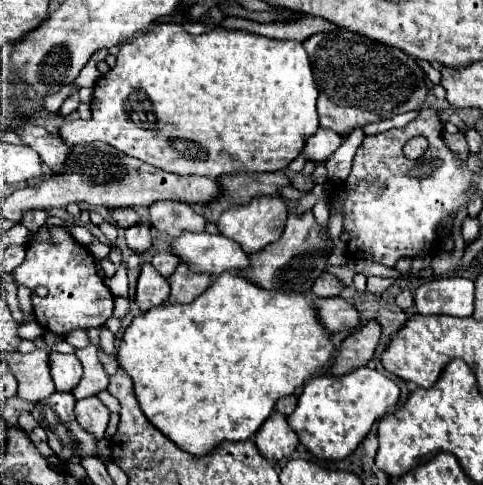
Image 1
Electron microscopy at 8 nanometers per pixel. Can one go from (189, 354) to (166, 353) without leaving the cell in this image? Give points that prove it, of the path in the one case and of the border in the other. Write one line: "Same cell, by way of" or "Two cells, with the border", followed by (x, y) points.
Same cell, by way of (170, 349)

